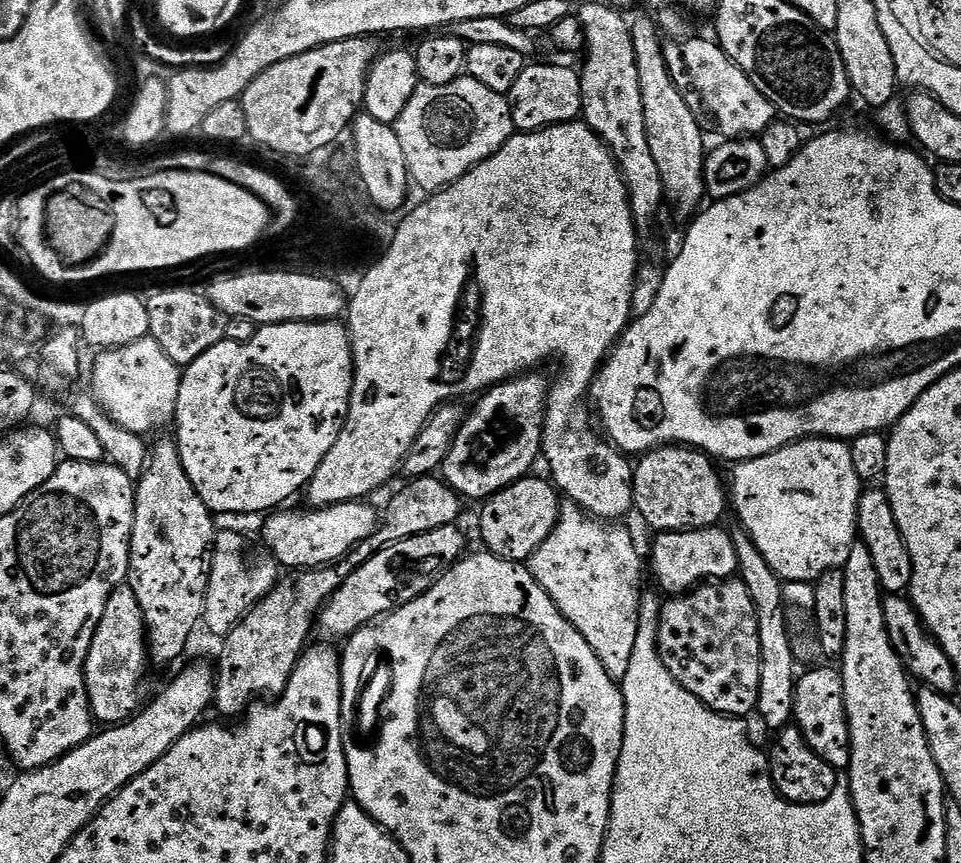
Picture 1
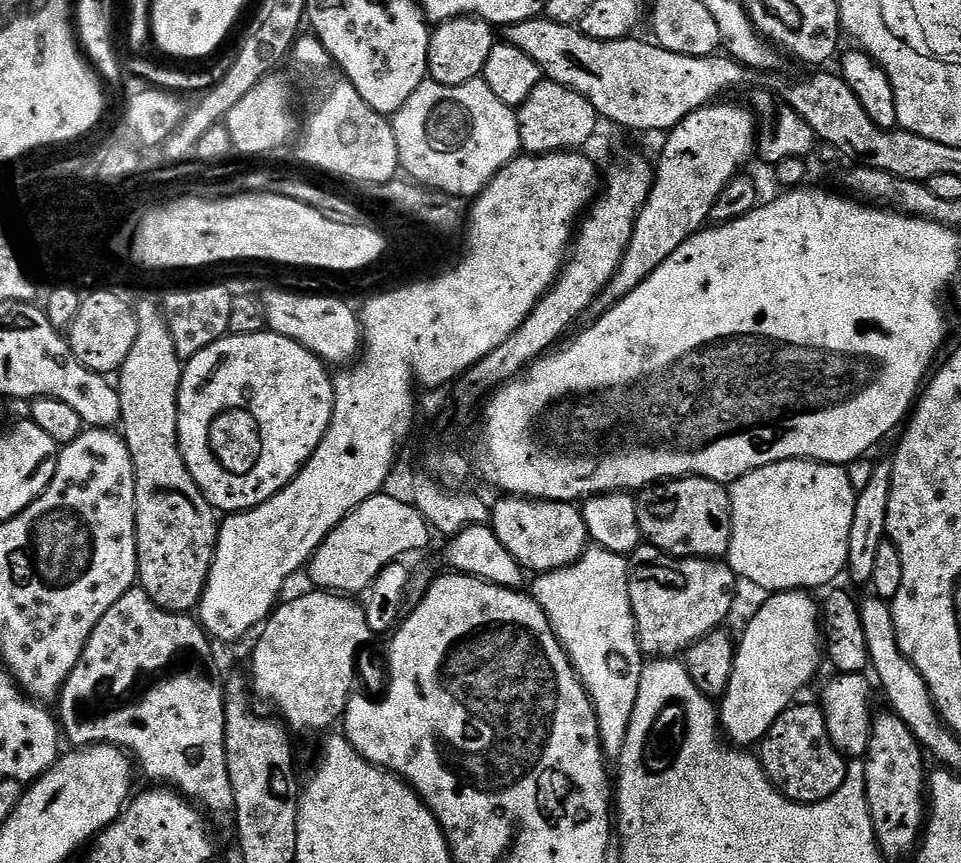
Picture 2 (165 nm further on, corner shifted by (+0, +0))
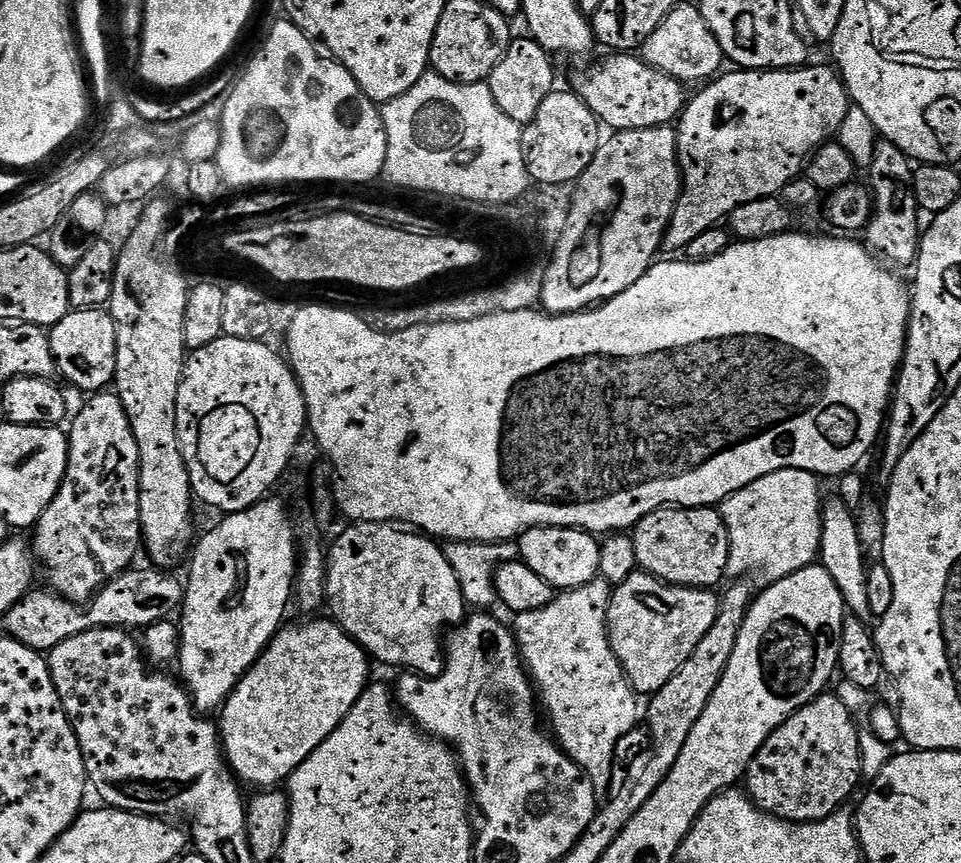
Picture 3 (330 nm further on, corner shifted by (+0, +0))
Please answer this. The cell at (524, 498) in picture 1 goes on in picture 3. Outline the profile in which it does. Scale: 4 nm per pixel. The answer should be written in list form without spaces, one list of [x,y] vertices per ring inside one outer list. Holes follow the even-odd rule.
[[[533,528],[519,537],[519,559],[553,590],[581,588],[600,576],[601,541],[580,528]]]

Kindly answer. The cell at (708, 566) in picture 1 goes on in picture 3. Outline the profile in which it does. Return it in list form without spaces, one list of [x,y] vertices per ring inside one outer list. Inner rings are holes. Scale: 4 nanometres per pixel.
[[[643,570],[615,585],[611,593],[612,600],[608,603],[610,646],[637,694],[655,694],[662,690],[662,686],[682,670],[720,613],[721,597],[715,596],[715,591],[665,584]]]

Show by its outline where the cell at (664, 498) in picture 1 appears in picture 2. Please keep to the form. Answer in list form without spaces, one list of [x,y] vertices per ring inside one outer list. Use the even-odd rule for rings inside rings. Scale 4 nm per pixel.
[[[701,476],[669,478],[636,496],[641,537],[667,556],[694,560],[727,557],[732,537],[732,498],[723,484]]]

